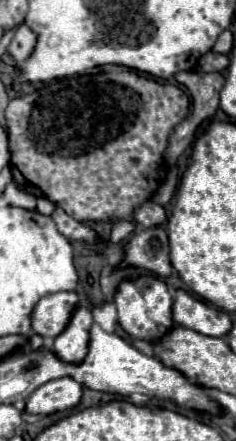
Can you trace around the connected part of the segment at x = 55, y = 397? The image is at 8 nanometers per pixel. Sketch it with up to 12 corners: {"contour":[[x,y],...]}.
{"contour":[[73,377],[33,391],[25,413],[49,415],[79,405],[83,387]]}

